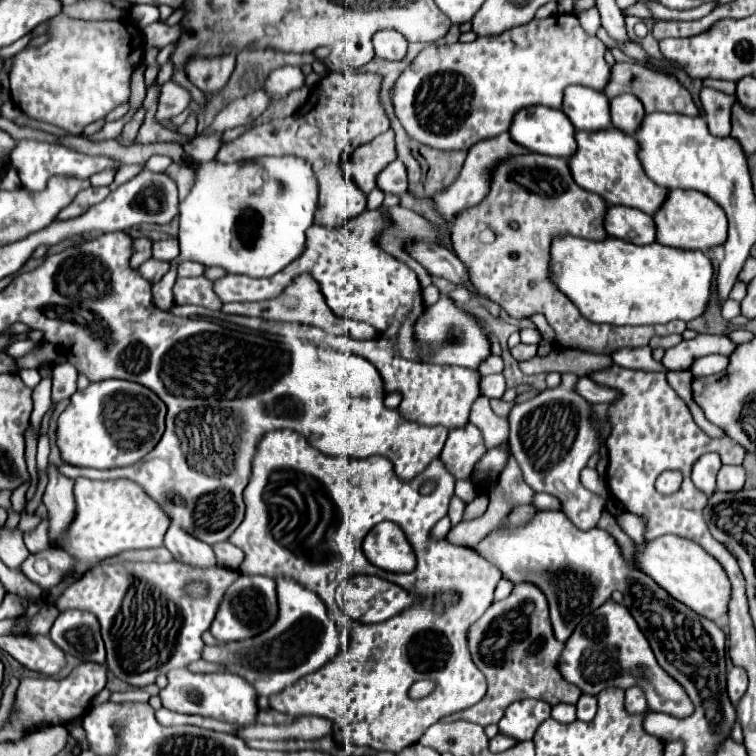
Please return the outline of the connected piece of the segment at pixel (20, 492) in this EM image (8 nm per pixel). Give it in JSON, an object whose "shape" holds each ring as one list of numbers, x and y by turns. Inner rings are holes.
{"shape":[[24,482,20,488,16,488,16,490,14,490,14,494,12,494,12,508,14,508,16,512,20,512,20,510,24,508,28,488,30,488,30,482]]}

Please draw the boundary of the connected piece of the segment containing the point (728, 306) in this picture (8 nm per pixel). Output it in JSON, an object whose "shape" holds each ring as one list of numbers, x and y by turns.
{"shape":[[728,298,728,300,724,302,724,306,722,306,722,316,724,316,726,320,732,320,732,318,740,316,740,302]]}

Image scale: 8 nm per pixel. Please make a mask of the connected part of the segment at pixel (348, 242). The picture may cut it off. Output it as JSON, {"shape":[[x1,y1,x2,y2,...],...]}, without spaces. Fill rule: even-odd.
{"shape":[[380,206,376,210,364,210,360,216,348,220,342,228,326,228,314,224,308,230,304,254,290,262,284,270,270,278,226,274,214,282,214,292,222,302,272,300,278,298,294,282,294,278,308,272,320,284,320,292,324,294,330,310,334,310,342,318,370,324,380,332,380,336,394,344,402,358,412,362,424,362,424,358,432,354,432,346,420,342,414,336,414,326,426,310,422,300,422,286,416,274,404,262,384,252,378,242,382,230,390,226,390,218,386,216,386,212,386,206]]}

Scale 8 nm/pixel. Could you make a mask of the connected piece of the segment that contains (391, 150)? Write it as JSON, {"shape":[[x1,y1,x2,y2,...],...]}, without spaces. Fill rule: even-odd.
{"shape":[[386,130,366,146,360,146,352,158,342,154,342,170,354,178,364,194,370,194,370,190,376,188,376,176,396,158,394,132]]}

